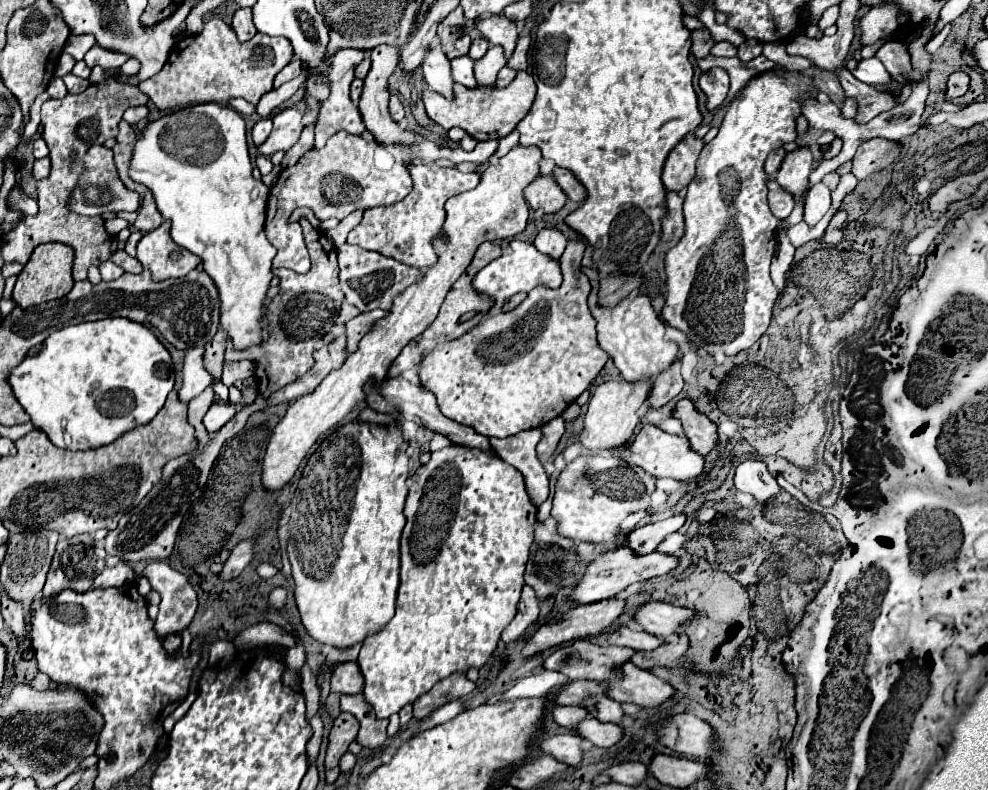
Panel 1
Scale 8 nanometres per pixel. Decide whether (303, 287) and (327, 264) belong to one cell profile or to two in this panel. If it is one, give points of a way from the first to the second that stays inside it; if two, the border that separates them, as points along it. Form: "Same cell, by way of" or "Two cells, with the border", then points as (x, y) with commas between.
Same cell, by way of (315, 276)

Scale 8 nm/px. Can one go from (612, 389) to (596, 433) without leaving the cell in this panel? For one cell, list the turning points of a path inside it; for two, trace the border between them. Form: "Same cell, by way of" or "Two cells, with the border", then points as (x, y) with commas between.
Same cell, by way of (611, 411)

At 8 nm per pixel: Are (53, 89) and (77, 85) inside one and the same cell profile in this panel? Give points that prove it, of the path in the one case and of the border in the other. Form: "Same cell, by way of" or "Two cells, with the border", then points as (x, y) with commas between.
Two cells, with the border (61, 77), (64, 81), (64, 84), (66, 85), (66, 88), (68, 89), (68, 93)

